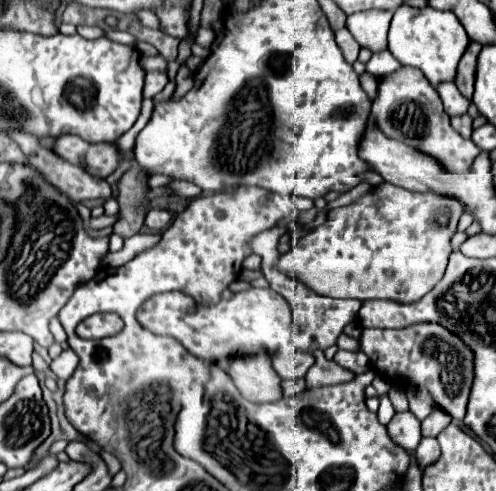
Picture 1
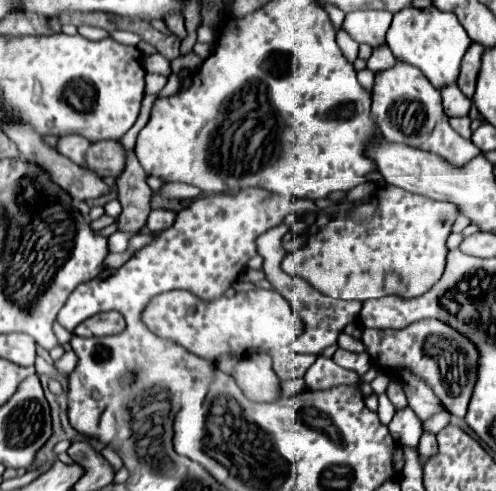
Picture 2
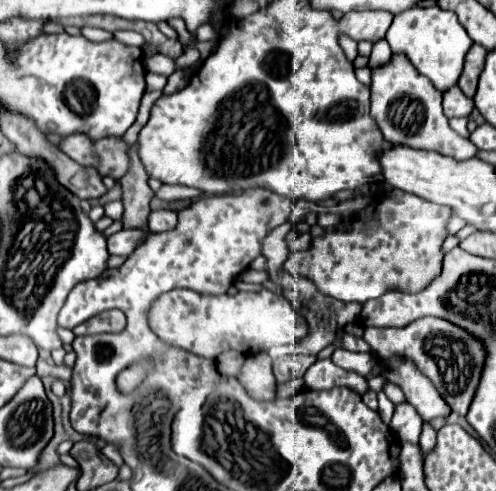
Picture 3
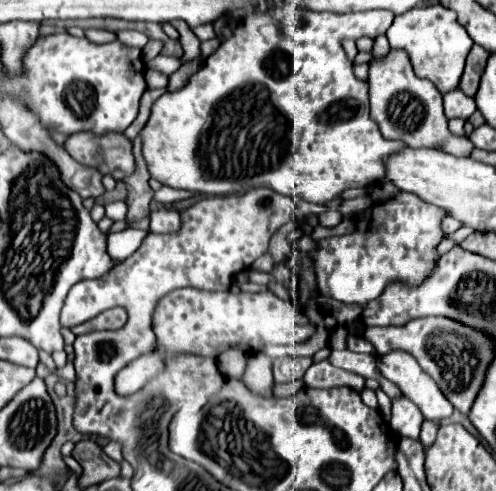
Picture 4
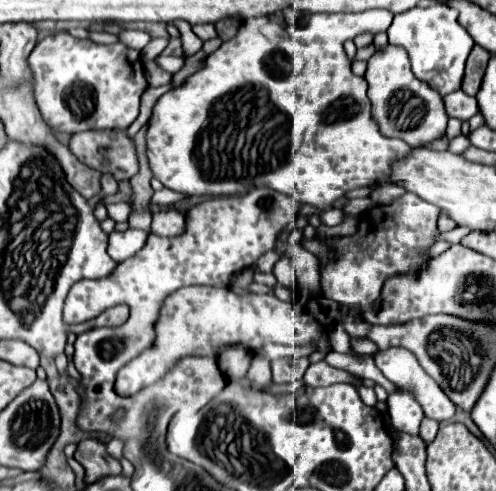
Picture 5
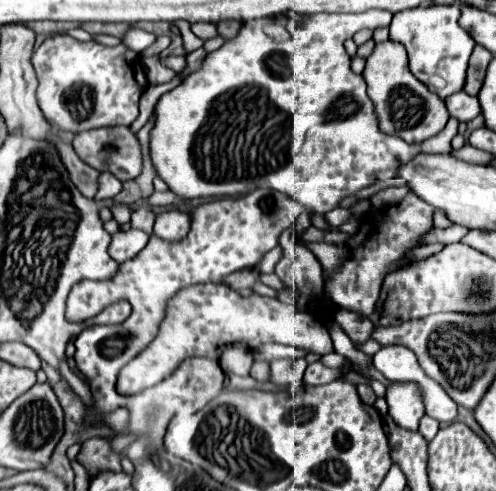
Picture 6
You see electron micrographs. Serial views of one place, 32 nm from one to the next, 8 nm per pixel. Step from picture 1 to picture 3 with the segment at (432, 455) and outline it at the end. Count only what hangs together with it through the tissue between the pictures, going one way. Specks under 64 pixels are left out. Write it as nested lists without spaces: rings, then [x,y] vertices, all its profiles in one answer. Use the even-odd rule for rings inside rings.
[[[424,422],[422,434],[420,434],[420,448],[422,448],[422,452],[424,452],[424,454],[430,452],[434,444],[436,444],[436,430],[432,428],[432,424]]]

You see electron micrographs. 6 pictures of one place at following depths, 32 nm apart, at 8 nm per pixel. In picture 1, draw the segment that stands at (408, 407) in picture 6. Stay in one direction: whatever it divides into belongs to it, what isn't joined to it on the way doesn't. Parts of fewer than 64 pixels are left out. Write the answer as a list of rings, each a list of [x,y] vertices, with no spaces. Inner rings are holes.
[[[410,410],[394,414],[394,418],[390,420],[390,424],[386,428],[388,428],[388,434],[392,436],[392,440],[396,440],[396,444],[400,444],[404,450],[414,450],[422,436],[420,420]]]

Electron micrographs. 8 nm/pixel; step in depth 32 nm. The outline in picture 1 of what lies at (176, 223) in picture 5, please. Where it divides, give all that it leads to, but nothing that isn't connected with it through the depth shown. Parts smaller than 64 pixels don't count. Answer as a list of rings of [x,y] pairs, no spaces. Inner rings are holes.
[[[152,208],[146,216],[146,226],[150,230],[166,230],[172,222],[172,214],[168,210],[158,210],[158,208]]]

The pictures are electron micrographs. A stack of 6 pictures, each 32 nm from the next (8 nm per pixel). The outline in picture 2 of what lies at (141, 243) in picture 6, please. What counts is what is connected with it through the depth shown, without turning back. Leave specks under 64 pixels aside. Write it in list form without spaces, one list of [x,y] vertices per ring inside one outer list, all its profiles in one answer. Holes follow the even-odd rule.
[[[114,232],[110,238],[108,238],[108,248],[110,252],[126,252],[128,250],[128,244],[130,240],[134,238],[136,234],[130,234],[130,232]]]

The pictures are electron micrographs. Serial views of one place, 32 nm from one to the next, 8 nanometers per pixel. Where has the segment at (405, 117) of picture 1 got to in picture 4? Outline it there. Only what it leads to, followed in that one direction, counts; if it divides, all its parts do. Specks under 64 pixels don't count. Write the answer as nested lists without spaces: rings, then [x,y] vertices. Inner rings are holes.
[[[394,50],[386,56],[372,58],[368,64],[368,84],[370,84],[370,106],[372,106],[372,118],[380,126],[380,132],[388,140],[402,140],[410,148],[440,148],[448,142],[448,118],[442,108],[442,94],[434,88],[432,82],[428,80],[418,80],[416,74],[412,72],[408,54],[404,50]]]

